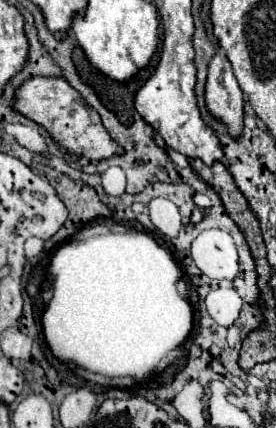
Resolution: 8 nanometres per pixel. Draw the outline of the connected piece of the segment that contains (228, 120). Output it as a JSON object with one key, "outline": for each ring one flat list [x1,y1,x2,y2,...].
{"outline":[[214,55,206,81,206,109,228,129,230,137,240,137,244,129,244,95,224,55]]}

